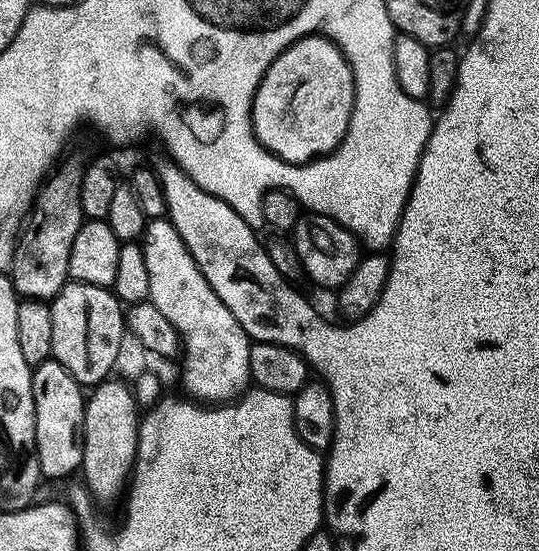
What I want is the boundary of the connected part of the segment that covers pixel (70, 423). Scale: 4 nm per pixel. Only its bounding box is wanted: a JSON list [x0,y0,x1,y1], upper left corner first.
[33,359,86,480]

